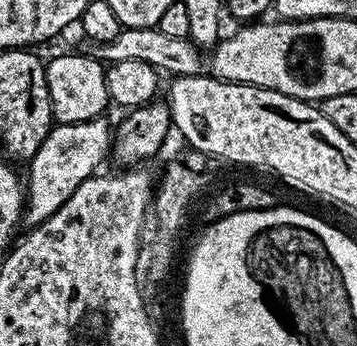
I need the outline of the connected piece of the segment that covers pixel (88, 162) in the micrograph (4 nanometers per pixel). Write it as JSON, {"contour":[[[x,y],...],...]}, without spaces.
{"contour":[[[104,116],[83,123],[54,124],[53,130],[43,139],[43,147],[27,162],[29,181],[23,185],[23,221],[26,226],[41,225],[75,195],[79,183],[94,176],[97,169],[107,161],[107,150],[111,145],[111,125]]]}

